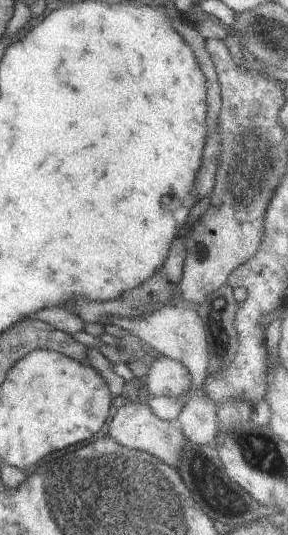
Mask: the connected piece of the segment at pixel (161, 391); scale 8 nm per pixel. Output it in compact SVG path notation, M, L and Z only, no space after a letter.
M155 359L148 371L143 396L186 398L191 391L191 375L178 361Z

